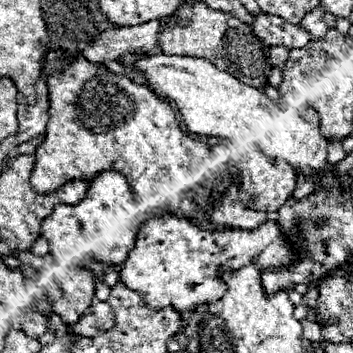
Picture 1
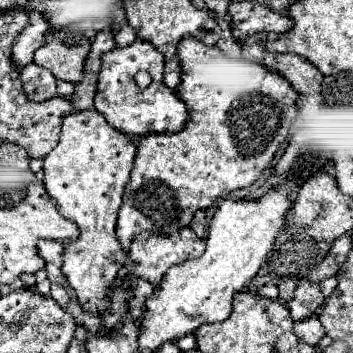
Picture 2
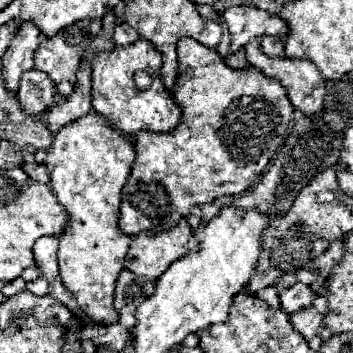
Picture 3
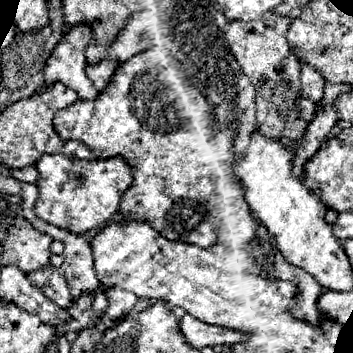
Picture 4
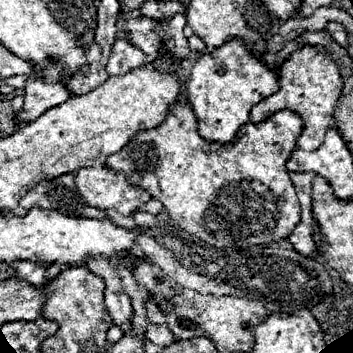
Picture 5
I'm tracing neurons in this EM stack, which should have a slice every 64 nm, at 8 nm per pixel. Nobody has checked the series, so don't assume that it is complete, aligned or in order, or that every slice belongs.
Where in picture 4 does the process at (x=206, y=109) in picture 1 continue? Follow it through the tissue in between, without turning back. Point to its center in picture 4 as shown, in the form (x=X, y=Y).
(x=293, y=213)

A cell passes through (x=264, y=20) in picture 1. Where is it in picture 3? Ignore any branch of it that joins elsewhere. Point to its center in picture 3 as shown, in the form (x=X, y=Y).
(x=300, y=295)

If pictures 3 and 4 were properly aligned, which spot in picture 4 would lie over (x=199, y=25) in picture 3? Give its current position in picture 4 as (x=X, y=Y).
(x=46, y=102)

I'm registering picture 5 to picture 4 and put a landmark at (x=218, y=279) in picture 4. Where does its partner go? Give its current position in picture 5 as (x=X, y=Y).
(x=74, y=146)

